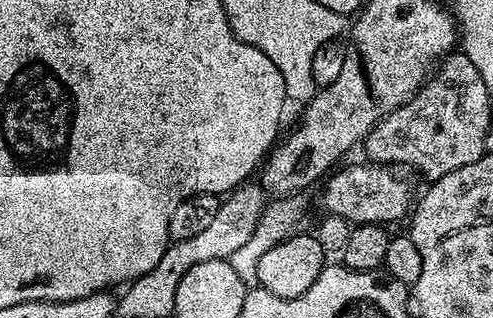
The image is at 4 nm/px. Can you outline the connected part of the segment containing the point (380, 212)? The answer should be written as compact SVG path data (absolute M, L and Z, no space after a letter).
M379 164L368 166L348 166L345 170L337 169L332 179L324 186L324 206L336 218L345 218L348 224L374 222L389 224L407 215L412 194L408 191L408 182L399 178L395 169Z

